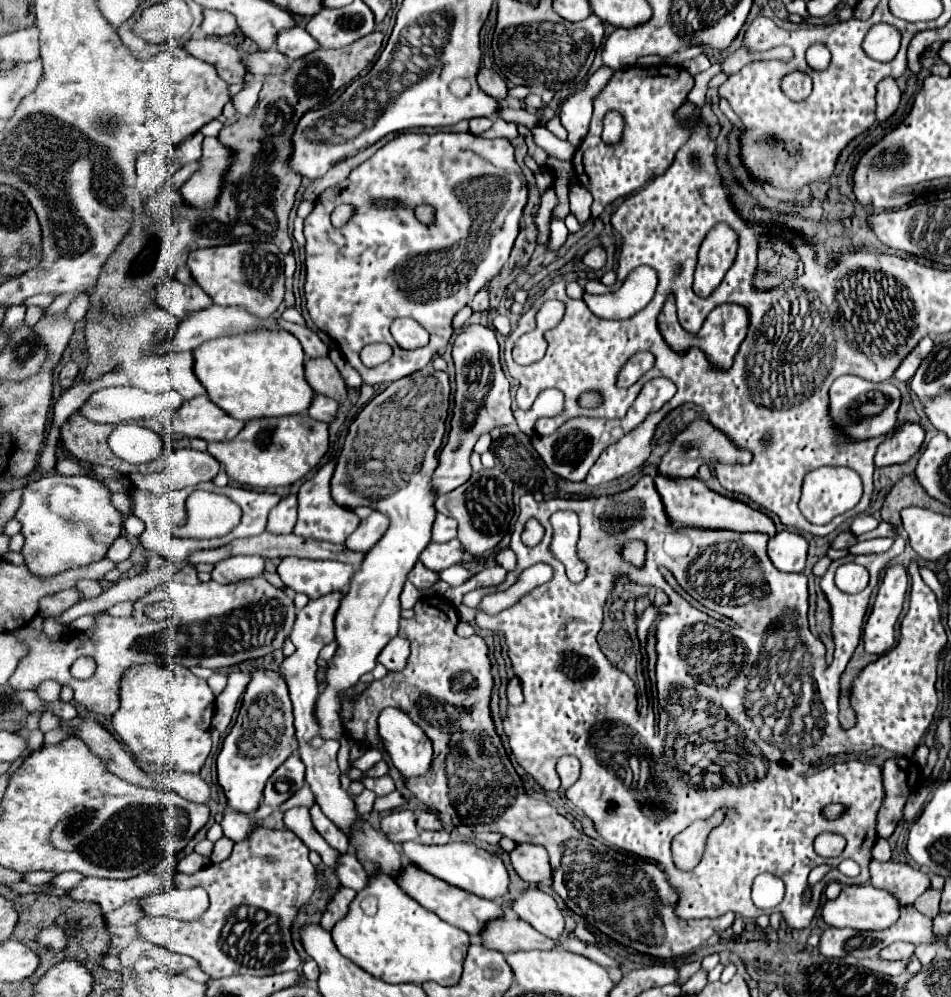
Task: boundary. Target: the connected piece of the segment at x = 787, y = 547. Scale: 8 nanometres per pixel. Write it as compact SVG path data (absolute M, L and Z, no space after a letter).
M778 532L768 542L768 558L780 572L802 572L806 562L808 542L796 532Z

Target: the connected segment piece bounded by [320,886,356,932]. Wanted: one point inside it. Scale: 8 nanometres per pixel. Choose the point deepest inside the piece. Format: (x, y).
(338, 908)

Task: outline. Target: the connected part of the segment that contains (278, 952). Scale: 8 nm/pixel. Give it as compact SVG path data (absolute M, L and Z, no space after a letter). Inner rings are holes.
M260 828L248 842L234 844L230 858L224 862L208 864L190 876L176 874L174 880L178 888L204 886L210 896L208 914L192 924L172 918L144 918L138 930L146 940L150 936L148 942L196 958L210 978L228 978L236 974L270 976L300 966L302 960L292 944L290 928L300 908L310 902L316 880L314 866L308 860L308 848L292 830ZM268 856L274 856L276 864L268 864ZM242 908L248 908L250 914L240 920L238 912L242 912Z

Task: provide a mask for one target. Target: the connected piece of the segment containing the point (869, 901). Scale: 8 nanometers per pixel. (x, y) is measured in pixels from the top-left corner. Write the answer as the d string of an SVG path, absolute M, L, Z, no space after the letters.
M870 884L864 886L844 886L840 896L826 902L822 908L824 920L834 928L854 928L854 930L886 930L900 916L900 902L886 890L878 890Z

